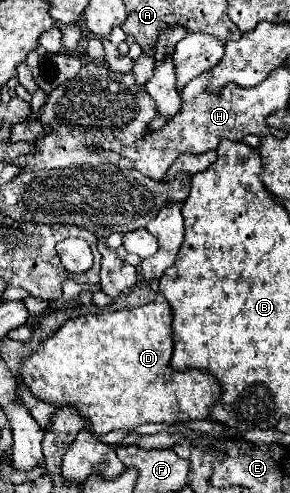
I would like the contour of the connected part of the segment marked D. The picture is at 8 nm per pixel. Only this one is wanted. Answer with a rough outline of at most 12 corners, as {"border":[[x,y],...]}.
{"border":[[165,300],[67,320],[23,384],[91,434],[209,418]]}

